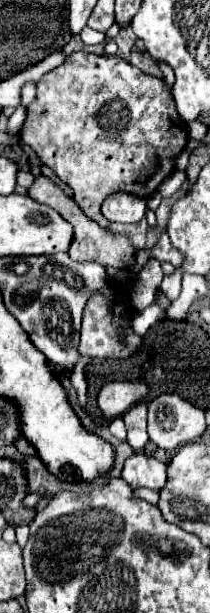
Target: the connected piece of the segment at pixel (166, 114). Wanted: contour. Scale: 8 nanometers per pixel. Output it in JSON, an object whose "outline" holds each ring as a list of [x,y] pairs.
{"outline":[[[86,51],[72,53],[68,61],[48,71],[38,81],[36,99],[28,105],[20,139],[36,151],[40,161],[48,165],[56,177],[66,181],[74,191],[78,207],[100,227],[110,227],[102,215],[102,201],[116,193],[130,193],[148,199],[160,183],[176,171],[176,159],[188,145],[188,125],[176,111],[172,89],[164,79],[142,73],[138,67],[114,55],[94,55]]]}

